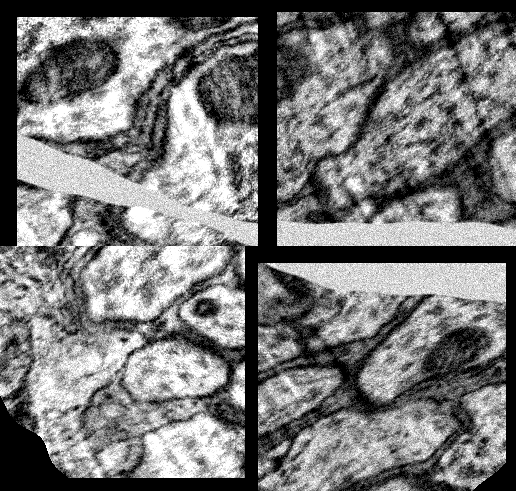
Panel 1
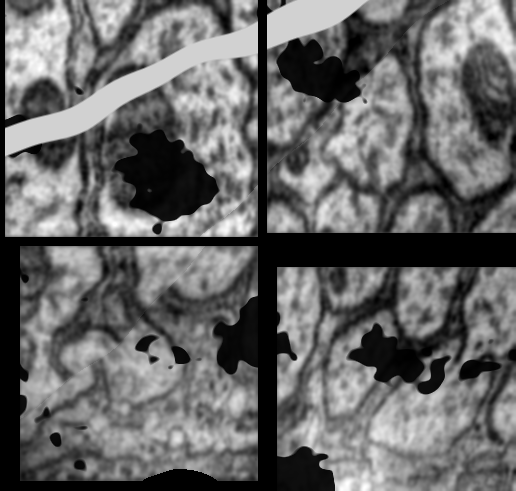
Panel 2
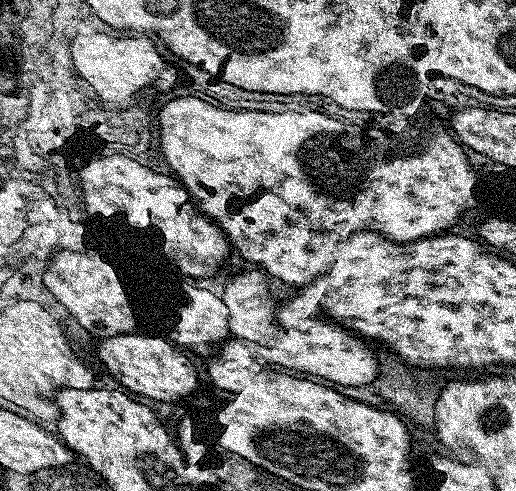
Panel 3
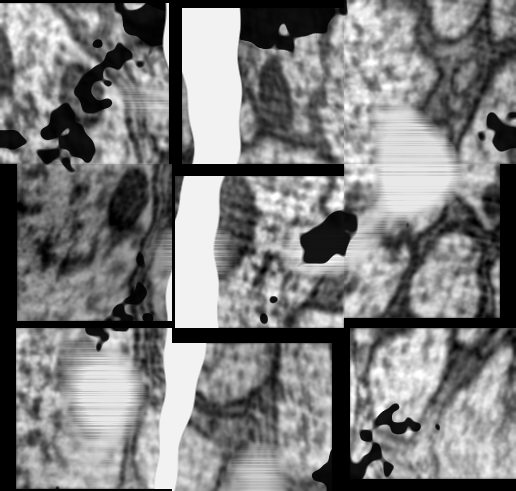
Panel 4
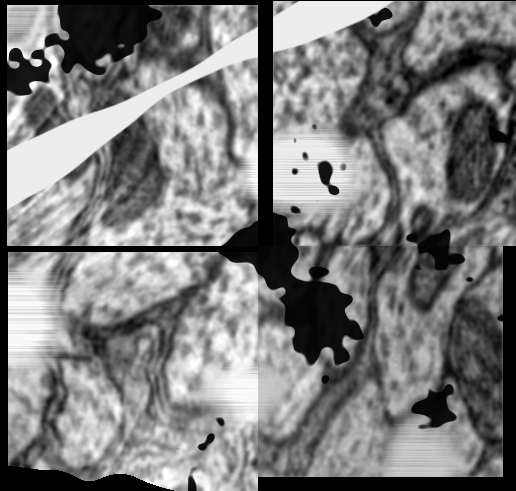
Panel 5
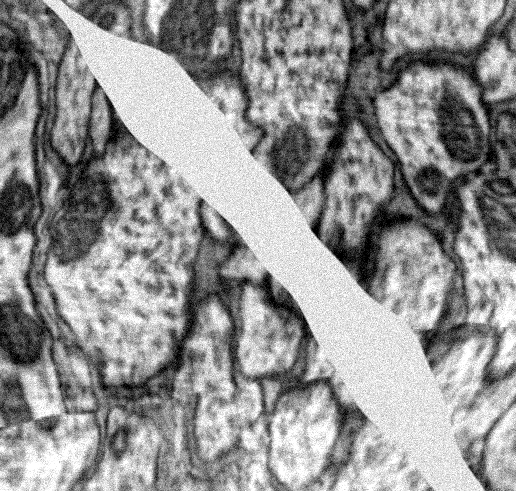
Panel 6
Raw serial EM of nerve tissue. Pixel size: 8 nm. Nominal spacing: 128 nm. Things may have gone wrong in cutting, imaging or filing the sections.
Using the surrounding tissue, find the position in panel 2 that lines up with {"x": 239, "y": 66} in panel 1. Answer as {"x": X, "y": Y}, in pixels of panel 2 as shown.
{"x": 113, "y": 144}

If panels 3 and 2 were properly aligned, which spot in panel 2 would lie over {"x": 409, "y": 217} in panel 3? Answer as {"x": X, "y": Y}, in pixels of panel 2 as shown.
{"x": 227, "y": 90}

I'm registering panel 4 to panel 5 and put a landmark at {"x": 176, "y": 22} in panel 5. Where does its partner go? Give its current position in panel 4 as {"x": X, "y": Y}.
{"x": 289, "y": 119}

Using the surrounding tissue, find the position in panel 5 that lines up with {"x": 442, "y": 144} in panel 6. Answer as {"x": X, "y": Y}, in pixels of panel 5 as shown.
{"x": 446, "y": 183}

